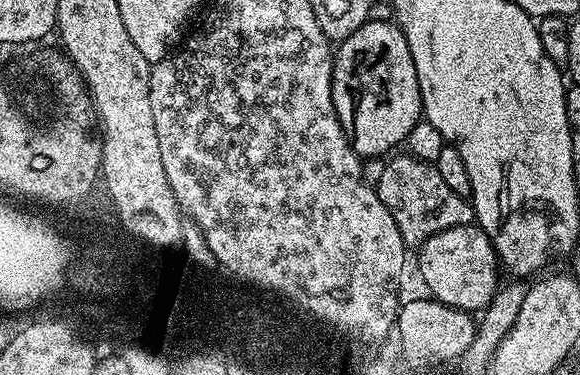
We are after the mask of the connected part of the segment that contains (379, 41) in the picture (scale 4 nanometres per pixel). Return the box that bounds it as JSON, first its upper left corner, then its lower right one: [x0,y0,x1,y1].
[332,19,423,159]

